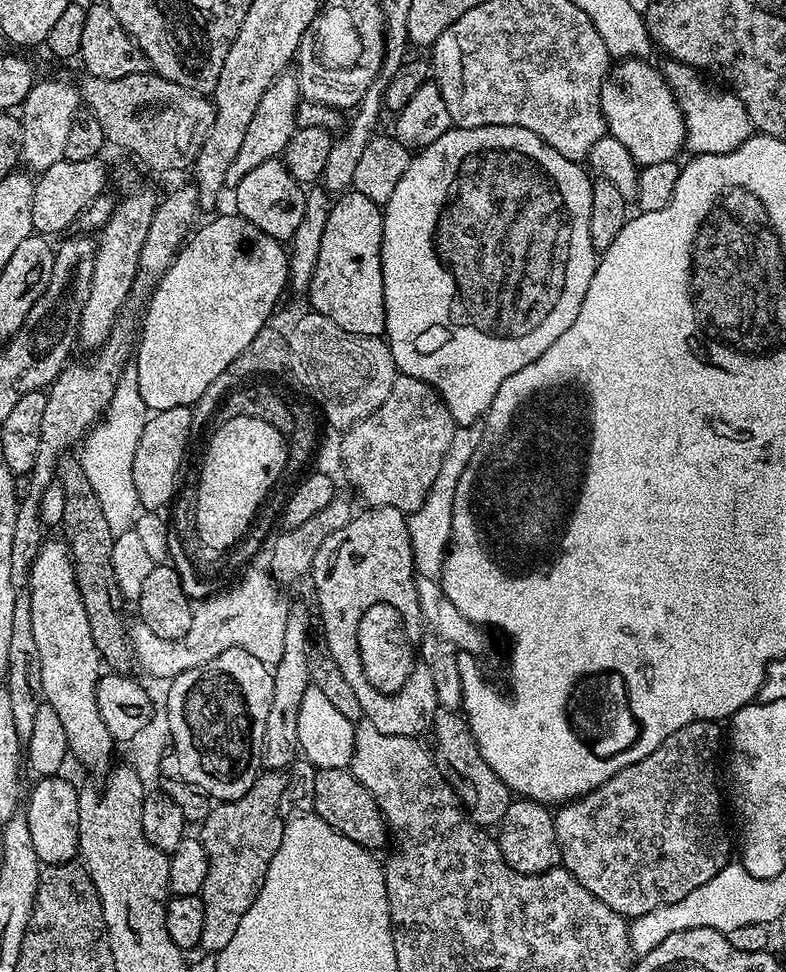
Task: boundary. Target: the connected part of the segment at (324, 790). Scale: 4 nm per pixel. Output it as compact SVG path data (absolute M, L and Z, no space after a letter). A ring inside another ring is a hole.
M321 768L317 771L314 778L314 813L322 818L322 822L334 826L338 834L346 834L350 842L358 842L358 846L377 850L390 844L390 829L378 802L374 802L370 790L366 790L366 786L362 786L348 768Z

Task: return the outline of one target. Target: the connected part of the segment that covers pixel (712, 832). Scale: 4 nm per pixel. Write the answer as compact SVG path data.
M695 720L682 726L682 730L674 730L658 750L618 770L601 788L565 803L555 813L560 864L619 916L635 918L658 910L658 906L670 906L670 902L678 902L698 890L698 886L706 886L714 874L729 864L728 855L733 855L734 844L728 841L728 828L720 809L720 788L716 785L720 728L715 720Z

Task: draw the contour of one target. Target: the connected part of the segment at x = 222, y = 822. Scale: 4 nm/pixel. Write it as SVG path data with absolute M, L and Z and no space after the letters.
M261 771L254 786L250 786L250 790L242 794L242 798L226 800L209 807L207 818L199 825L198 839L202 842L208 859L206 882L199 895L206 914L206 922L202 922L202 938L199 946L201 953L218 954L230 943L230 938L234 938L242 922L242 914L250 910L254 898L260 893L260 887L266 878L266 870L270 870L270 862L274 854L278 854L278 846L282 846L286 820L278 810L278 798L282 798L282 789L285 786L284 772Z

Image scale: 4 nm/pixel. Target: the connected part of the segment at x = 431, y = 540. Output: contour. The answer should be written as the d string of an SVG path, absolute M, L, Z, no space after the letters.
M478 422L459 425L456 428L454 438L451 439L450 447L443 458L442 468L439 470L427 498L424 499L422 506L416 512L408 516L412 561L419 576L430 578L431 580L439 579L449 538L452 536L454 492L457 489L458 480L468 468L476 448L478 448L482 434L483 425Z

